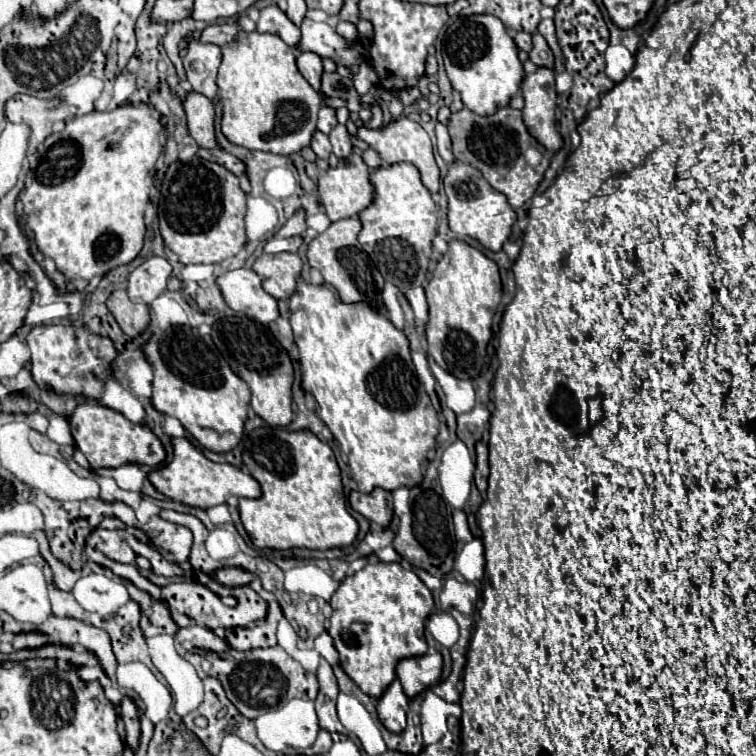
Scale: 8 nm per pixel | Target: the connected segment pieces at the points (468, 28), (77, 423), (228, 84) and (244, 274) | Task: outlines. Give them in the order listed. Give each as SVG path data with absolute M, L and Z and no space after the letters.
M494 15L454 19L444 35L442 57L452 87L460 93L464 107L476 115L492 115L492 111L508 107L512 97L520 91L524 69L518 59L518 47Z
M82 403L76 407L76 411L68 417L70 429L76 441L76 447L84 453L88 459L90 467L96 471L100 467L120 467L126 463L136 463L136 465L158 465L166 459L166 451L160 443L160 439L146 427L146 425L136 425L128 421L122 413L104 407L100 403Z
M238 31L234 41L222 45L218 87L224 105L222 133L240 147L276 155L300 153L316 133L320 97L300 75L294 49L278 35Z
M252 269L226 271L218 277L218 285L230 309L260 323L270 323L280 317L278 301L262 289L262 279Z

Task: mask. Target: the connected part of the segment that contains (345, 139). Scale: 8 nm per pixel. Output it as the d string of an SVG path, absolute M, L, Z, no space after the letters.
M336 125L328 137L330 137L330 143L334 147L334 155L338 159L346 159L352 153L354 145L352 145L352 141L350 141L348 131L346 131L344 125Z

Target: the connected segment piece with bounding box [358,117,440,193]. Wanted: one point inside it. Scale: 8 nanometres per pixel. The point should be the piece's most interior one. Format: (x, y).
(404, 140)

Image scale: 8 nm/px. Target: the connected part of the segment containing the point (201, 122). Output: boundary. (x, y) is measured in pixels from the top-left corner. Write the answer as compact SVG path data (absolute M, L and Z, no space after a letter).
M190 93L184 101L184 111L188 119L188 131L192 139L198 143L198 147L216 149L218 147L218 139L214 133L216 113L212 101L200 93Z

